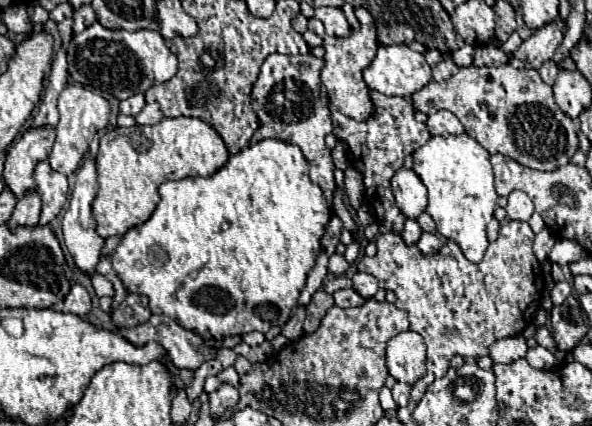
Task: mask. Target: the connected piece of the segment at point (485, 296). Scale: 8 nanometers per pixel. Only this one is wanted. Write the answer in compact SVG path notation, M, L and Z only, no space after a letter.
M508 220L502 224L496 242L488 246L482 262L474 264L466 260L466 256L462 254L456 242L446 242L438 254L426 256L416 246L406 246L398 234L384 232L376 238L378 246L376 256L374 258L364 256L358 262L358 270L372 274L380 282L380 288L392 290L396 294L396 306L404 308L404 312L408 314L410 330L418 332L428 346L428 362L426 362L428 370L436 378L442 378L448 372L454 354L460 354L464 358L486 356L488 348L496 340L518 336L528 324L532 324L532 318L542 302L542 290L544 290L544 274L542 266L534 258L532 240L534 232L528 226L528 222Z

